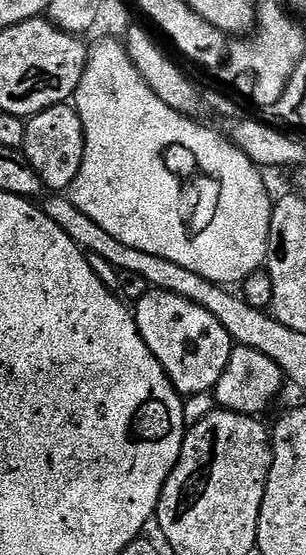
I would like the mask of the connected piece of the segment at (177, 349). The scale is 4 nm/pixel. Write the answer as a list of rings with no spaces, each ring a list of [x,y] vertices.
[[[149,289],[146,296],[135,302],[134,313],[142,340],[146,340],[150,352],[154,352],[158,364],[162,364],[173,388],[181,396],[215,391],[232,355],[234,343],[226,328],[222,328],[206,308],[182,296]]]

